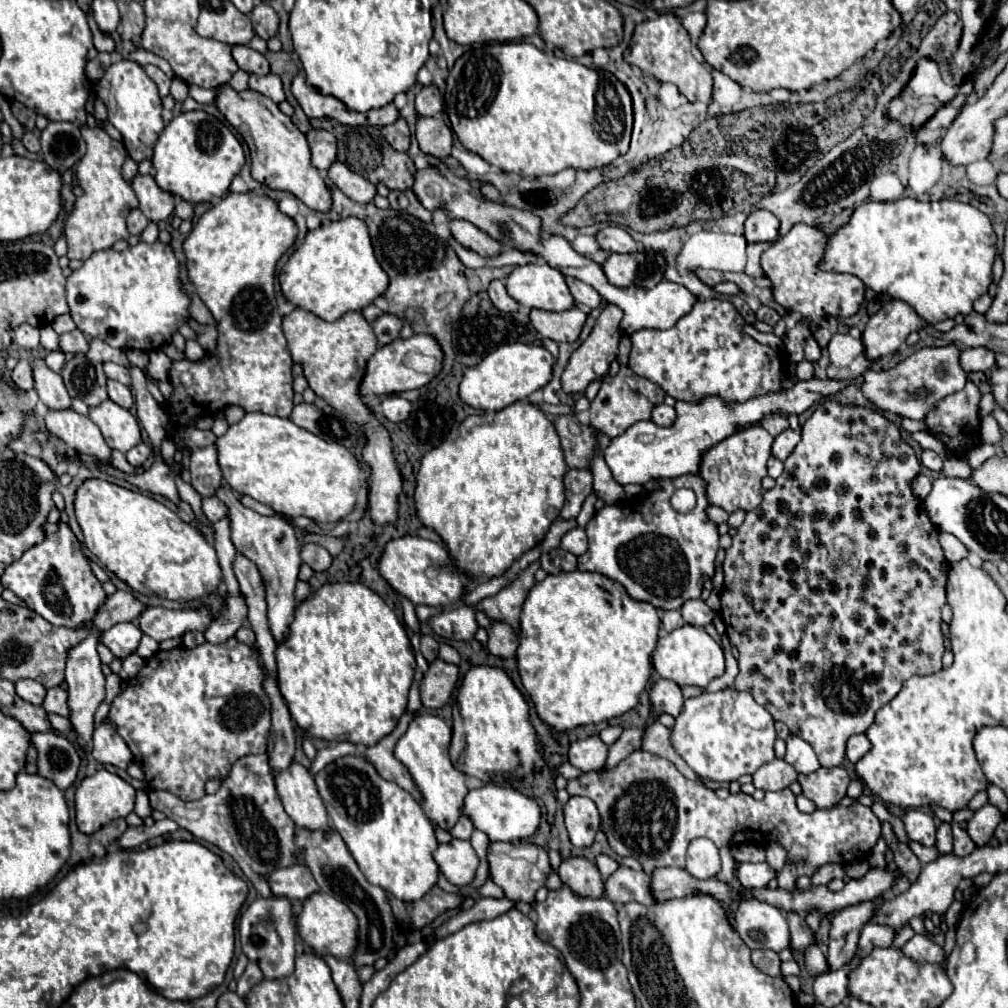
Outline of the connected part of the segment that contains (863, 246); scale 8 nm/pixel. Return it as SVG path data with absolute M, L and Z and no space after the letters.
M904 197L892 203L864 201L854 209L848 223L836 229L826 241L820 261L822 271L838 271L856 275L880 299L900 299L908 303L926 323L934 325L944 319L954 319L958 313L972 313L972 303L988 291L992 283L992 263L996 257L996 235L990 219L976 207L954 199L918 201Z

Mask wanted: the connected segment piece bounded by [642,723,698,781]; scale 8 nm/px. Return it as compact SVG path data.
M654 723L654 725L650 725L650 727L646 729L642 749L650 751L650 753L654 753L654 755L660 755L660 757L664 757L664 759L668 759L668 761L672 761L672 763L676 765L676 769L678 769L684 777L698 781L698 779L696 779L696 773L688 767L688 763L686 763L686 761L676 753L676 749L672 747L670 729L664 727L662 723Z

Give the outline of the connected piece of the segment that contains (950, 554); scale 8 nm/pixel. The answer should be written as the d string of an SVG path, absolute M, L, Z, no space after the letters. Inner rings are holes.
M940 533L940 545L944 549L944 555L950 563L958 563L962 559L968 557L968 549L954 537L954 535L948 535L948 533Z

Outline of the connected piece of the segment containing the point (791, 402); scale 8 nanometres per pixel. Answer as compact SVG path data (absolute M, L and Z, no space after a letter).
M862 375L856 379L830 379L830 377L818 379L818 377L814 377L808 381L794 383L794 387L790 391L782 389L780 393L750 399L748 403L728 405L720 397L708 397L696 405L676 401L674 405L676 423L672 427L660 427L652 421L638 421L606 445L604 459L612 471L612 477L620 485L628 485L628 483L644 485L644 483L648 483L652 479L660 479L660 477L672 479L672 477L680 477L680 475L688 475L688 473L698 473L702 453L706 449L710 449L712 445L720 443L722 439L726 439L728 435L736 433L736 427L754 425L766 413L772 413L772 411L780 411L784 415L802 413L808 407L812 407L816 401L834 397L836 393L844 391L848 385L862 385L862 383L864 383Z

